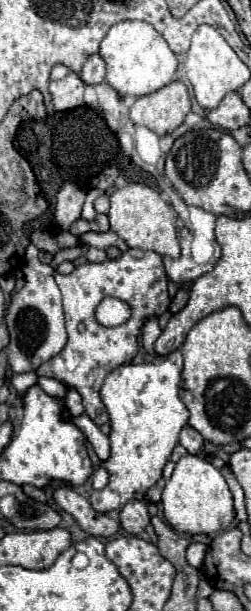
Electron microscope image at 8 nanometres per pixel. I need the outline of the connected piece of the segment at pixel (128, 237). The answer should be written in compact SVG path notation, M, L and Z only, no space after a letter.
M128 183L110 195L110 203L110 227L128 247L156 251L158 255L168 255L172 259L180 257L180 241L176 233L178 215L158 191L142 183Z

